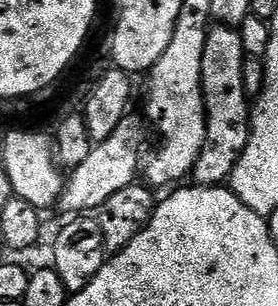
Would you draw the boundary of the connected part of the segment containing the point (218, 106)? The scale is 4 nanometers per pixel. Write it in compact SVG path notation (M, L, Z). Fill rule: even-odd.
M210 26L207 45L203 45L203 73L201 88L205 102L207 137L203 149L193 166L194 184L215 187L224 184L232 176L251 133L251 96L244 88L244 63L247 56L243 49L243 37L235 27Z

